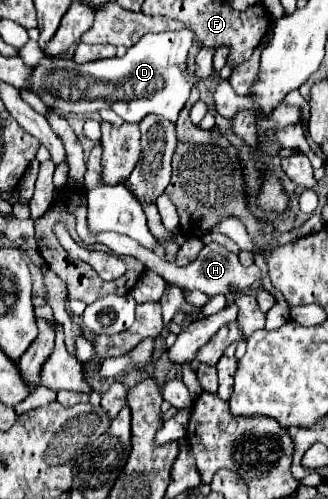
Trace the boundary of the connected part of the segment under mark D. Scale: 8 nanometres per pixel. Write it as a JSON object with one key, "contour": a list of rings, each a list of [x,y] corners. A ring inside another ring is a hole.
{"contour":[[[169,31],[169,33],[149,33],[139,43],[135,43],[123,57],[101,59],[85,65],[75,65],[59,57],[47,57],[37,41],[27,41],[19,49],[19,57],[33,67],[29,89],[41,97],[47,107],[63,113],[93,113],[101,109],[113,109],[125,121],[141,121],[145,115],[155,113],[171,123],[177,123],[179,111],[189,99],[193,87],[191,77],[185,71],[187,55],[193,43],[193,31]],[[51,87],[51,89],[43,89]]]}

